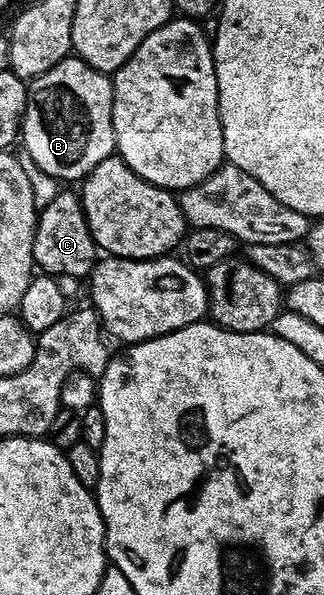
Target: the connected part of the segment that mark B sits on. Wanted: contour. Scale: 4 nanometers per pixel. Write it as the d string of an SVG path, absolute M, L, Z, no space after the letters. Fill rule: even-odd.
M69 57L58 61L54 69L46 69L38 78L28 83L28 100L24 106L22 120L23 150L37 163L38 169L44 170L50 177L83 180L102 161L113 158L116 151L114 121L112 120L112 80L105 72L86 65L86 61Z

